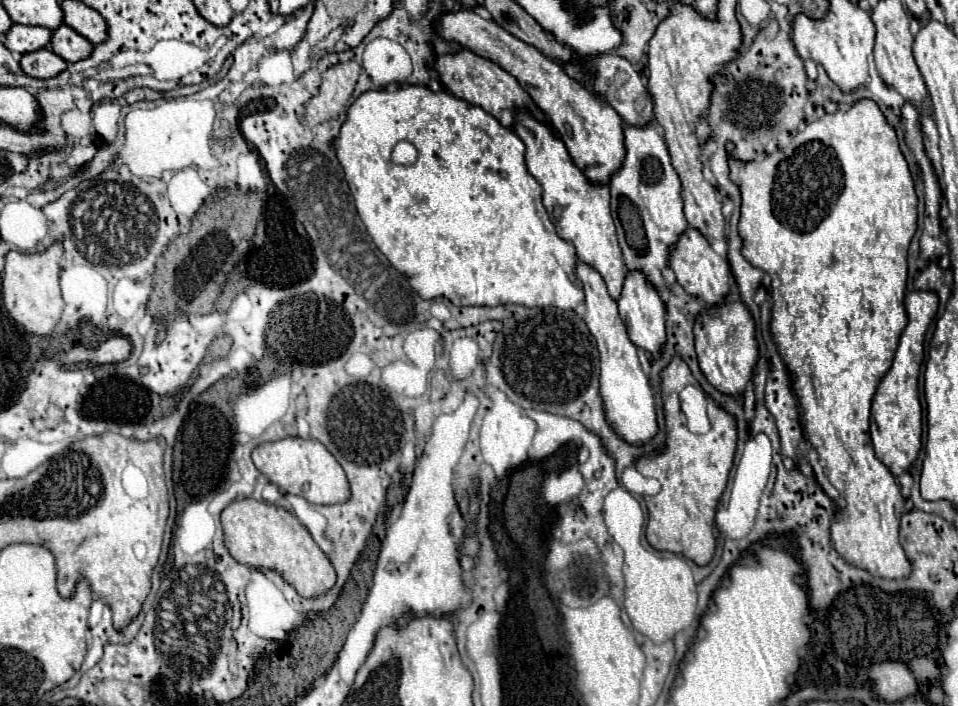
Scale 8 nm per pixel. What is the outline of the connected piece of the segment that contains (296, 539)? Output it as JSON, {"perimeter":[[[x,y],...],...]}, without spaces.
{"perimeter":[[[236,498],[220,514],[224,528],[224,542],[230,554],[250,568],[274,568],[282,572],[302,596],[318,596],[330,590],[336,582],[336,572],[326,554],[312,540],[304,524],[286,508],[254,498]]]}

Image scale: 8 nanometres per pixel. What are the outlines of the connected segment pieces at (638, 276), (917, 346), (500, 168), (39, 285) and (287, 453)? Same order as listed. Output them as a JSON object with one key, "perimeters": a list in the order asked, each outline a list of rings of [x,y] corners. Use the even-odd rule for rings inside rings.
{"perimeters":[[[[628,270],[626,272],[626,280],[624,280],[624,288],[618,300],[618,308],[620,308],[620,316],[628,328],[628,336],[630,340],[642,348],[648,356],[658,356],[660,346],[664,344],[666,332],[664,332],[664,316],[666,316],[666,308],[660,300],[660,294],[656,292],[654,284],[646,278],[646,274],[642,270]]],[[[916,290],[906,294],[906,314],[908,326],[904,328],[892,366],[880,380],[870,414],[870,436],[876,456],[890,468],[894,476],[900,476],[916,460],[922,442],[922,408],[918,400],[918,374],[924,358],[924,334],[938,312],[938,296],[930,290]]],[[[400,86],[398,90],[368,90],[360,94],[352,106],[348,108],[346,120],[340,128],[340,134],[330,142],[348,182],[348,188],[354,196],[354,204],[360,220],[364,222],[370,238],[376,248],[390,260],[390,264],[410,282],[414,292],[424,300],[446,296],[454,306],[496,306],[496,304],[524,304],[524,306],[558,306],[576,310],[576,306],[584,300],[582,282],[574,274],[574,266],[578,262],[574,246],[568,240],[562,240],[556,234],[556,228],[542,204],[542,186],[528,172],[524,162],[524,142],[508,128],[504,128],[494,116],[484,112],[480,106],[466,104],[466,100],[456,98],[450,92],[432,92],[426,86]],[[408,140],[418,150],[418,160],[412,166],[400,166],[390,160],[390,154],[396,142]]],[[[54,242],[44,252],[24,254],[24,252],[8,252],[6,266],[2,272],[2,294],[4,306],[8,314],[28,332],[50,336],[60,320],[62,314],[62,296],[58,286],[58,272],[60,272],[60,256],[62,256],[62,242]]],[[[286,436],[276,442],[264,442],[254,448],[252,462],[274,484],[290,494],[300,494],[314,504],[336,504],[346,500],[348,484],[346,474],[338,460],[326,450],[326,446],[312,438]]]]}

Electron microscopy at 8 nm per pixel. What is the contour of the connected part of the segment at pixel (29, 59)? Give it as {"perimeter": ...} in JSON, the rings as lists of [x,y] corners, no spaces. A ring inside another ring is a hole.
{"perimeter":[[[40,48],[38,52],[22,54],[20,66],[32,78],[52,78],[66,68],[66,60],[48,48]]]}

